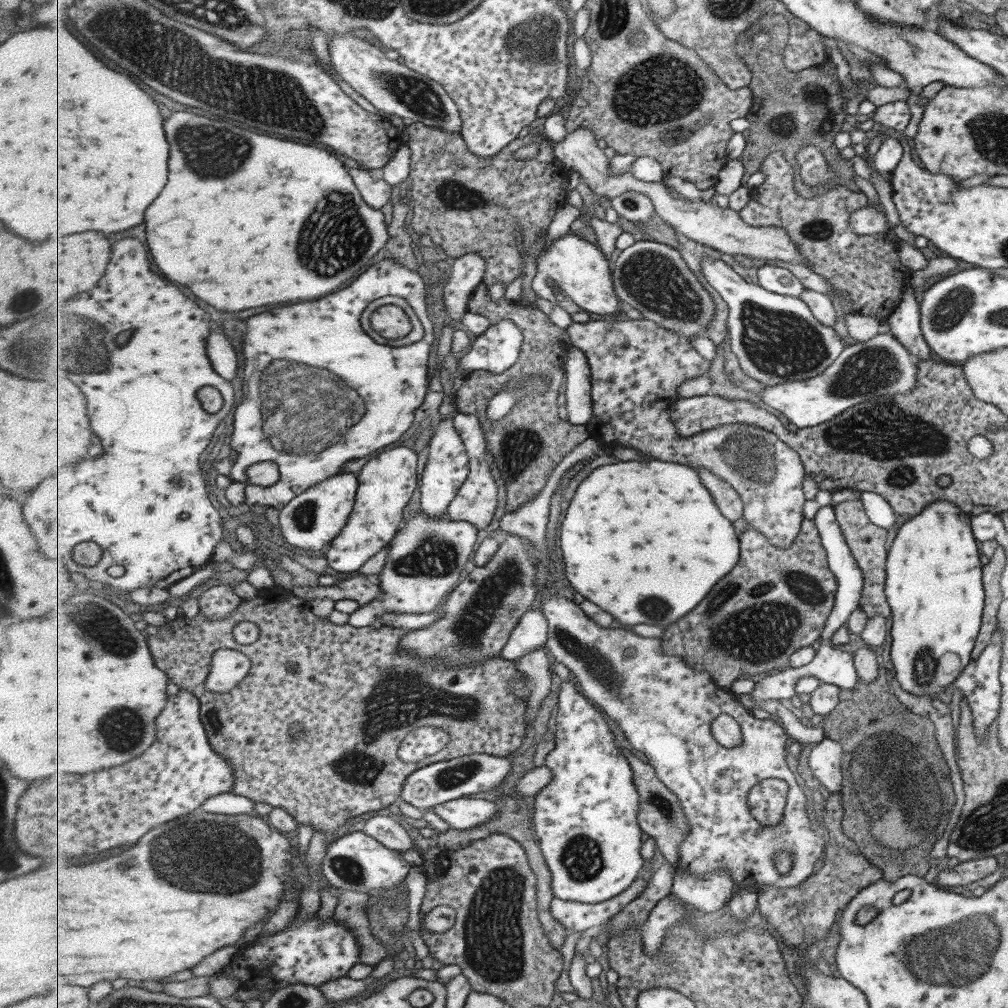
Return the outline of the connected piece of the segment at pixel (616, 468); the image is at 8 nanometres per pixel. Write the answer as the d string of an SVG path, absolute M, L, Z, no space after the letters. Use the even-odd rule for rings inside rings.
M653 460L597 468L579 486L567 510L561 528L561 546L571 586L585 596L577 596L578 599L595 602L629 628L635 624L652 624L665 629L689 615L717 586L717 580L723 580L734 570L742 543L732 521L721 514L693 468Z

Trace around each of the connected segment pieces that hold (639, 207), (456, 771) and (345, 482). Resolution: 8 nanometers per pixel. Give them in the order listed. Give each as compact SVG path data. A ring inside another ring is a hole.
M627 191L611 201L620 216L631 222L647 222L656 213L654 202L644 192Z
M468 755L455 760L447 760L430 765L426 764L407 778L403 794L400 796L397 804L399 805L406 800L415 808L433 811L436 806L451 800L494 789L495 786L491 780L501 784L501 782L509 778L510 774L511 760L508 760L506 757Z
M341 473L320 482L318 486L312 486L284 506L280 512L279 529L286 544L311 552L330 546L349 523L351 513L354 512L358 486L356 473Z

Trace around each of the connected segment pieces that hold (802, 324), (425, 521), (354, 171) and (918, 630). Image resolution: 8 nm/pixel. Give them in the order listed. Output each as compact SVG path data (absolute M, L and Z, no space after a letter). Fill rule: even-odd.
M702 258L700 266L705 279L729 307L730 348L747 377L763 386L813 379L843 350L833 329L825 326L802 299L747 282L725 261Z
M423 510L411 514L407 518L406 525L399 529L398 534L390 542L387 564L378 575L382 591L369 604L364 604L357 612L349 614L347 623L356 628L365 628L371 626L377 616L385 613L427 614L443 606L446 603L445 600L450 598L450 594L464 582L463 570L475 552L475 546L479 540L477 536L479 536L479 529L471 522L465 520L455 522L446 516L429 518Z
M361 166L350 168L350 173L367 204L379 209L391 202L393 188L386 180L373 178L368 170Z
M938 500L926 504L917 514L917 516L911 517L910 520L904 522L899 526L895 537L892 540L892 544L889 550L886 551L886 559L884 562L885 580L884 580L884 595L886 603L890 608L891 616L891 644L890 644L890 660L895 671L895 677L900 687L911 694L923 696L933 696L938 692L943 692L945 686L953 684L955 678L963 670L963 667L970 661L970 652L975 642L982 615L984 590L982 587L982 580L980 577L981 562L978 559L980 552L978 551L979 543L974 539L972 530L970 527L969 515L963 512L959 512L954 504L948 503L946 500Z

